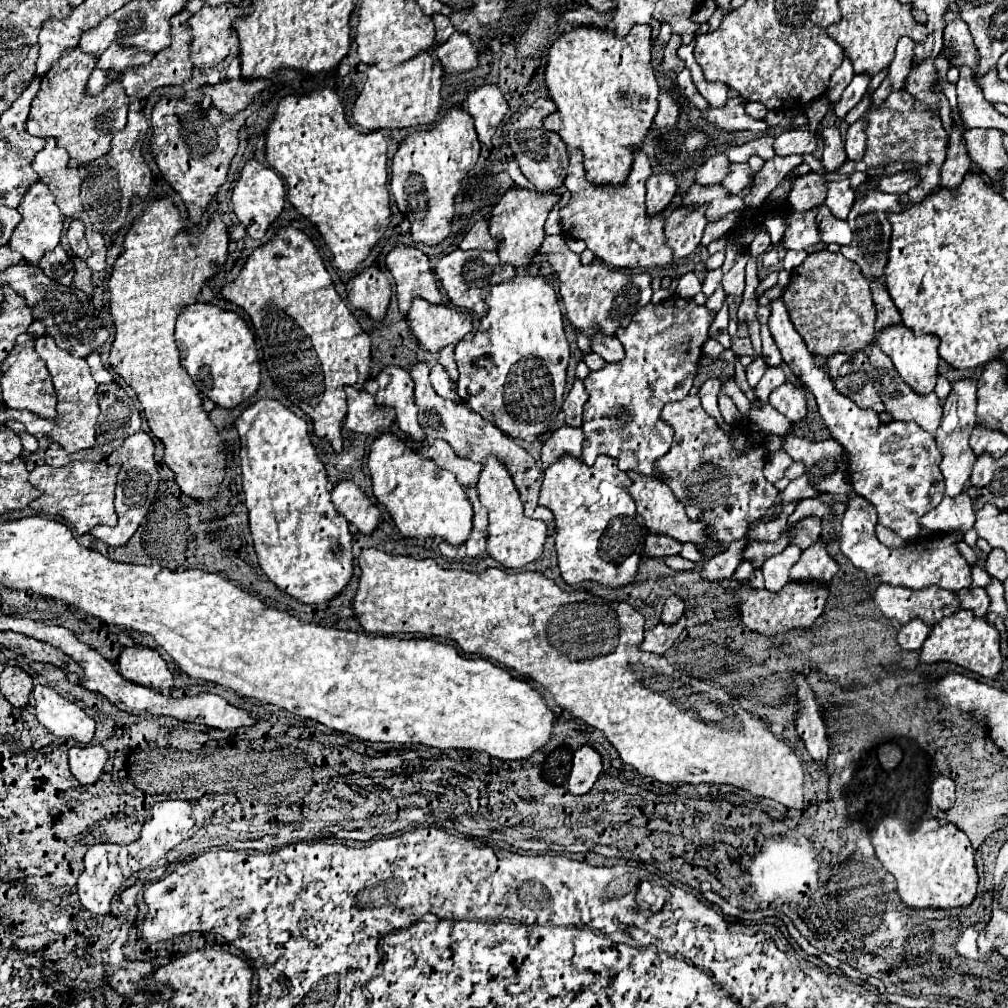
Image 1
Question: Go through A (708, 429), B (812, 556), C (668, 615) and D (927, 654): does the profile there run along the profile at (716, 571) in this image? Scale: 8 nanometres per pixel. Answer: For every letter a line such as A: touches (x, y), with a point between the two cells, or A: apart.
A: touches (736, 539)
B: apart
C: apart
D: apart

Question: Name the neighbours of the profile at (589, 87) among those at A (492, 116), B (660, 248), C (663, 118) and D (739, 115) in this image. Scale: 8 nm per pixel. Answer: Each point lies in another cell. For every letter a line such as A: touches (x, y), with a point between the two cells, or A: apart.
A: apart
B: touches (604, 183)
C: touches (657, 107)
D: apart

